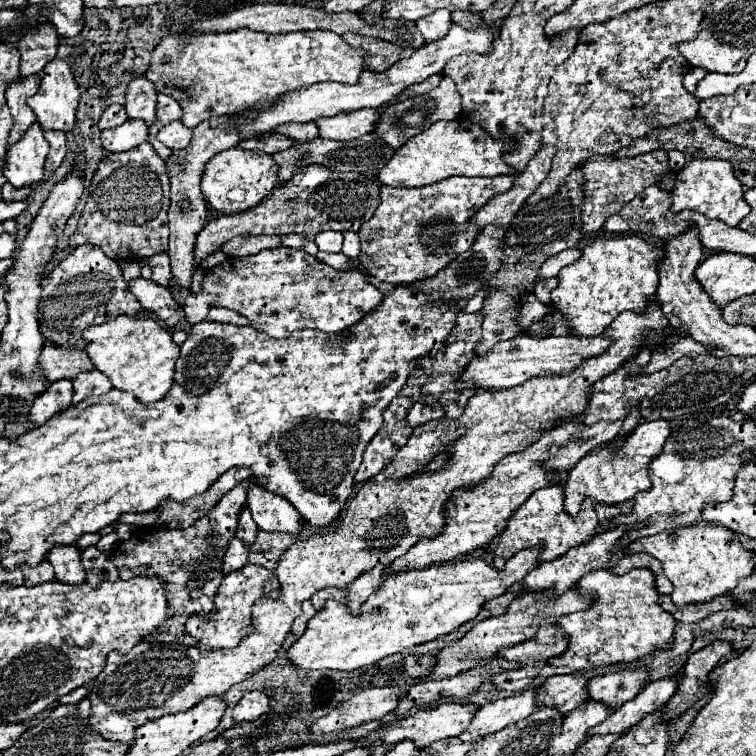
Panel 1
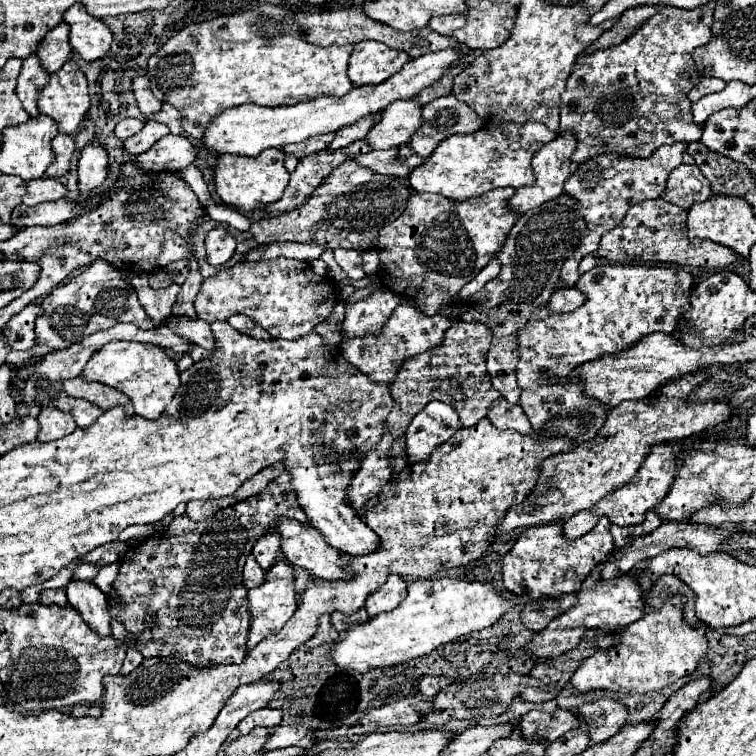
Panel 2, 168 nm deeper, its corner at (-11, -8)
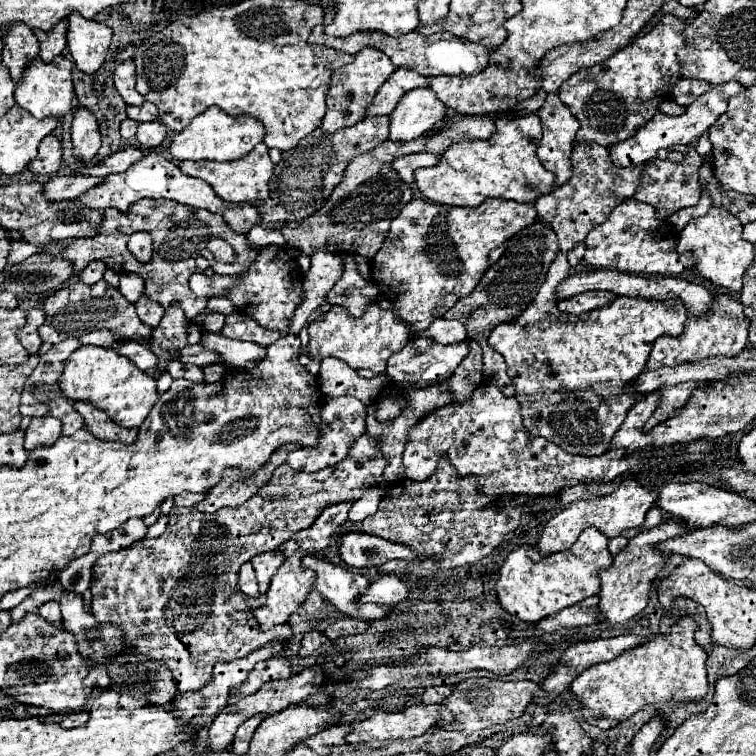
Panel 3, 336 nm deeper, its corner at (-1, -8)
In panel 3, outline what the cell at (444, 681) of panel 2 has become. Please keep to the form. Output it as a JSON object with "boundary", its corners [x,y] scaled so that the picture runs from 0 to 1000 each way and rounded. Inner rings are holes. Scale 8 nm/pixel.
{"boundary":[[[578,906],[578,909],[565,909],[562,914],[560,914],[560,930],[562,933],[567,933],[567,930],[583,930],[591,919],[594,919],[594,914],[599,914],[599,909],[597,906]]]}

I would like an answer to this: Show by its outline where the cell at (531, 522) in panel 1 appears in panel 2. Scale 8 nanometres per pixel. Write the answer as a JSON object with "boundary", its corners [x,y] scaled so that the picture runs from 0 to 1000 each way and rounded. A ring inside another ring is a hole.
{"boundary":[[[795,684],[784,702],[761,716],[745,713],[747,708],[739,692],[694,700],[681,716],[679,726],[665,737],[668,779],[676,782],[679,787],[694,784],[697,792],[708,798],[716,798],[718,792],[737,792],[742,787],[763,784],[774,763],[782,758],[782,753],[800,742],[800,737],[813,729],[806,694],[808,694],[806,687]]]}

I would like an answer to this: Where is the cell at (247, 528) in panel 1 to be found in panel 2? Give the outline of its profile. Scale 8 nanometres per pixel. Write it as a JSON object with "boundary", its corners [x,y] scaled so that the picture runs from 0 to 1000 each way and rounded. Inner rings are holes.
{"boundary":[[[353,705],[345,713],[340,713],[335,734],[345,747],[345,753],[353,758],[356,750],[361,750],[366,739],[372,739],[372,713],[366,710],[366,705]]]}

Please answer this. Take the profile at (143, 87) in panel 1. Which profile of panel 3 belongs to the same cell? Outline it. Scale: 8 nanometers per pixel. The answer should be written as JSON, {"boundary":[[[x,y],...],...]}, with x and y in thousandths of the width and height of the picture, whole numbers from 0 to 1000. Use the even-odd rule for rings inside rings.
{"boundary":[[[176,81],[160,83],[149,97],[152,115],[168,139],[189,139],[189,128],[179,118],[179,85]]]}

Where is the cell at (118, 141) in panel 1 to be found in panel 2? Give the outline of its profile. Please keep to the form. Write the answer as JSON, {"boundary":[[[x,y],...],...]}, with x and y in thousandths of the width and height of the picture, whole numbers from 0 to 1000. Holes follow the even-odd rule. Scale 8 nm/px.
{"boundary":[[[194,160],[192,168],[189,168],[181,179],[165,184],[165,197],[168,197],[173,205],[184,205],[184,202],[200,197],[200,192],[202,192],[208,184],[213,184],[216,179],[221,179],[221,176],[224,176],[224,168],[221,168],[221,165],[208,163],[208,160]]]}

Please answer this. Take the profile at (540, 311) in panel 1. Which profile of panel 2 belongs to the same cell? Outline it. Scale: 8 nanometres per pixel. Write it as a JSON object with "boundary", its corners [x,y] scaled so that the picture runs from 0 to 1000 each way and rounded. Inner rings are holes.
{"boundary":[[[755,380],[755,382],[737,382],[729,390],[726,398],[726,409],[731,414],[750,414],[750,411],[761,411],[766,409],[776,396],[771,396],[771,388],[766,388],[766,382]]]}

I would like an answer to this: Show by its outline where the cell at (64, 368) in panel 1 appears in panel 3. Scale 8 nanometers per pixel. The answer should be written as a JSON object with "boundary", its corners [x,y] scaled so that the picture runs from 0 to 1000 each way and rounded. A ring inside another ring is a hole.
{"boundary":[[[97,530],[97,538],[107,546],[112,554],[112,562],[118,562],[118,570],[139,583],[160,583],[160,586],[176,586],[181,578],[181,567],[165,567],[149,554],[136,541],[128,541],[118,530]]]}

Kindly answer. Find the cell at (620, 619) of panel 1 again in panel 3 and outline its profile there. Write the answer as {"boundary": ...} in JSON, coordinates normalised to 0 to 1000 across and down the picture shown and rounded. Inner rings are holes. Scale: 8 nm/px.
{"boundary":[[[903,813],[896,819],[896,824],[888,827],[888,835],[882,840],[864,837],[856,843],[853,851],[848,851],[845,856],[835,856],[816,872],[803,877],[790,877],[787,882],[774,885],[753,906],[753,914],[769,933],[772,951],[782,959],[806,964],[816,959],[821,951],[835,948],[840,940],[864,933],[869,927],[882,927],[890,919],[893,925],[901,927],[903,925],[927,927],[935,917],[935,888],[933,888],[935,864],[917,845],[919,832],[922,824],[911,813]]]}

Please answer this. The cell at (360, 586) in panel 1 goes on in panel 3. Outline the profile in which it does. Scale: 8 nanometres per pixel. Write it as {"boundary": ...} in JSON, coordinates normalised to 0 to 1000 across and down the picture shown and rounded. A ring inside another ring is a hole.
{"boundary":[[[504,761],[499,769],[493,769],[483,784],[475,790],[475,798],[499,798],[499,800],[525,800],[536,795],[541,787],[541,779],[533,766],[525,761]]]}

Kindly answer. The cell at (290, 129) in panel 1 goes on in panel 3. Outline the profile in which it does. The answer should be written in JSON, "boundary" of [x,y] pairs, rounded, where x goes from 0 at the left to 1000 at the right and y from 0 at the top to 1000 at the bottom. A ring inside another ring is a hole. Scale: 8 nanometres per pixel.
{"boundary":[[[525,91],[509,110],[507,115],[499,120],[499,126],[493,128],[491,139],[483,144],[480,157],[485,155],[501,155],[501,152],[515,152],[520,147],[520,142],[525,139],[525,134],[544,118],[552,115],[565,115],[567,104],[554,99],[546,91]]]}

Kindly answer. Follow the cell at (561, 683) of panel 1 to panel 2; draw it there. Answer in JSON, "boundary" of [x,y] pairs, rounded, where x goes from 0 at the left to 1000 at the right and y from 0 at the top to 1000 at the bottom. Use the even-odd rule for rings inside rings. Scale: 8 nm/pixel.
{"boundary":[[[737,938],[734,943],[716,943],[716,940],[700,940],[689,956],[689,972],[692,975],[705,975],[710,980],[734,980],[737,975],[742,975],[745,970],[766,962],[769,954],[761,943],[750,940],[750,938]]]}

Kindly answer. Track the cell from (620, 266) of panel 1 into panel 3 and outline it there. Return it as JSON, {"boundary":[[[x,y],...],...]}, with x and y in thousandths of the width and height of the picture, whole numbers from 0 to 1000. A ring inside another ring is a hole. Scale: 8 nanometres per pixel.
{"boundary":[[[713,385],[705,401],[679,425],[657,430],[647,443],[647,456],[671,478],[671,493],[681,509],[681,528],[689,536],[692,562],[708,578],[721,578],[753,599],[798,602],[806,581],[827,554],[827,544],[837,538],[840,525],[827,522],[824,509],[835,507],[851,491],[864,451],[872,443],[898,443],[909,422],[909,406],[901,396],[845,396],[813,390],[813,396],[787,411],[737,419],[737,406],[726,403],[724,385]],[[726,406],[734,419],[726,419]]]}

